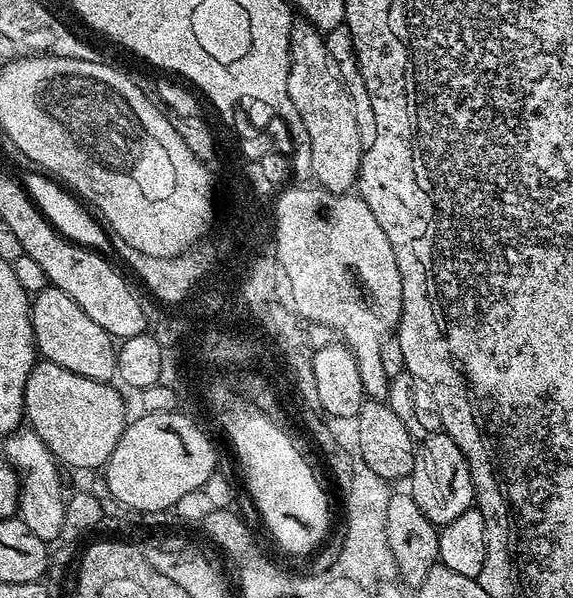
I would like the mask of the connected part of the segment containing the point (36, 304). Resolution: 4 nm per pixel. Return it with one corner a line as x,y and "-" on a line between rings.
48,286
31,299
31,324
35,338
35,350
46,362
61,365
61,369
69,369
69,373
77,373
81,377
89,377
89,381
111,383
117,375
116,340
97,321
91,320
69,297
69,293
61,293
61,289

